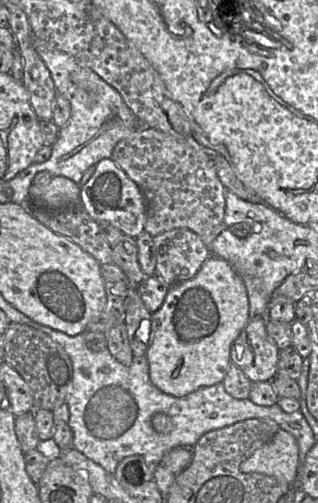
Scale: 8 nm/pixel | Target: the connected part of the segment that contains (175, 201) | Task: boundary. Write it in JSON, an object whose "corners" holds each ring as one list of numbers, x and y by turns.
{"corners":[[142,129,120,140,110,157,142,191,146,201,144,231,152,237,176,228,187,228,196,233,209,247,223,229,225,214,225,187,209,158,194,148,179,142,173,136,157,129]]}

